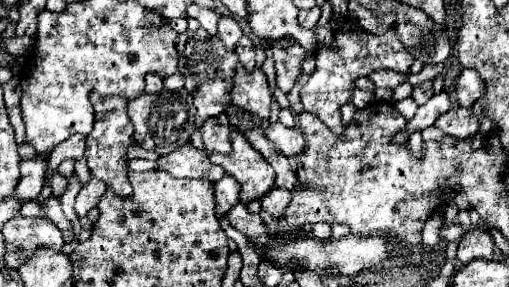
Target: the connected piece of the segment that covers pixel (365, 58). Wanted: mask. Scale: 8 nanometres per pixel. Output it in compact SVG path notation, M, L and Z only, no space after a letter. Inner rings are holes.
M347 19L343 27L339 27L333 33L333 43L329 47L317 47L315 61L317 61L315 73L309 77L309 81L301 89L303 109L317 115L335 135L341 135L345 125L341 121L339 109L341 105L351 101L355 81L379 69L393 69L399 73L407 73L413 63L413 57L405 51L403 43L399 41L395 27L391 27L383 35L373 35L363 31L363 27L353 19Z

